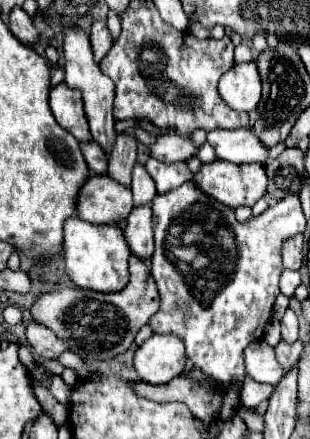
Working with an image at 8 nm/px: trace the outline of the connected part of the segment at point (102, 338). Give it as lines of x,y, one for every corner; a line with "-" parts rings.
130,256
130,280
120,292
94,292
86,288
60,288
42,292
30,306
30,316
34,322
54,330
58,338
62,338
68,348
84,362
92,362
108,360
126,352
134,342
136,332
148,324
152,314
158,312
158,306
160,298
154,278
150,278
148,266
140,258

